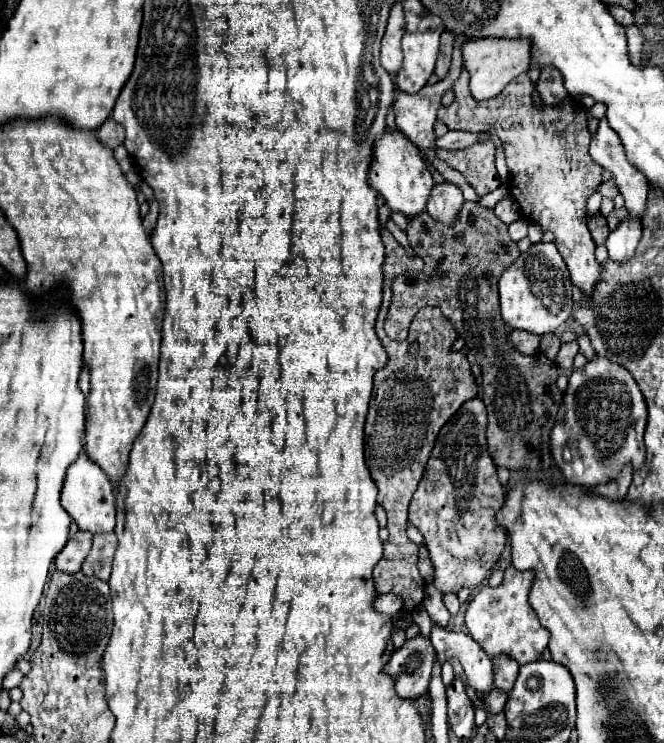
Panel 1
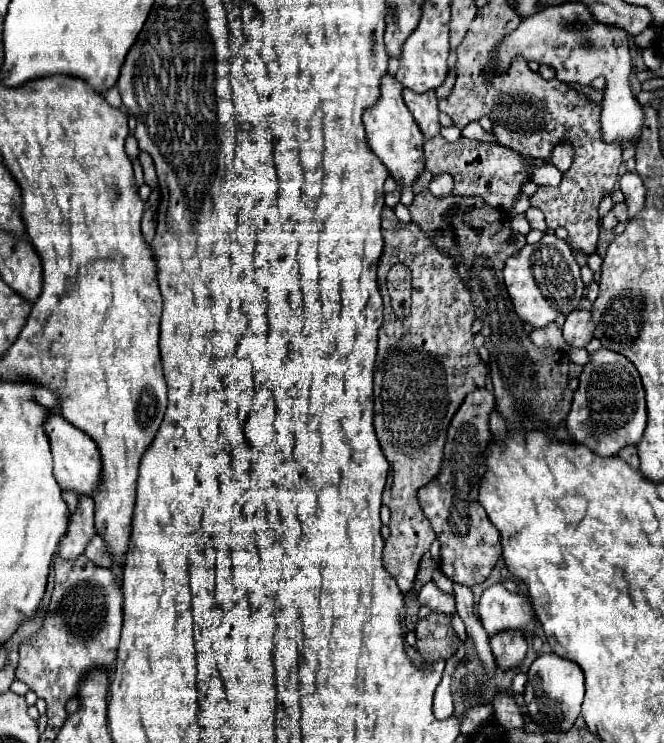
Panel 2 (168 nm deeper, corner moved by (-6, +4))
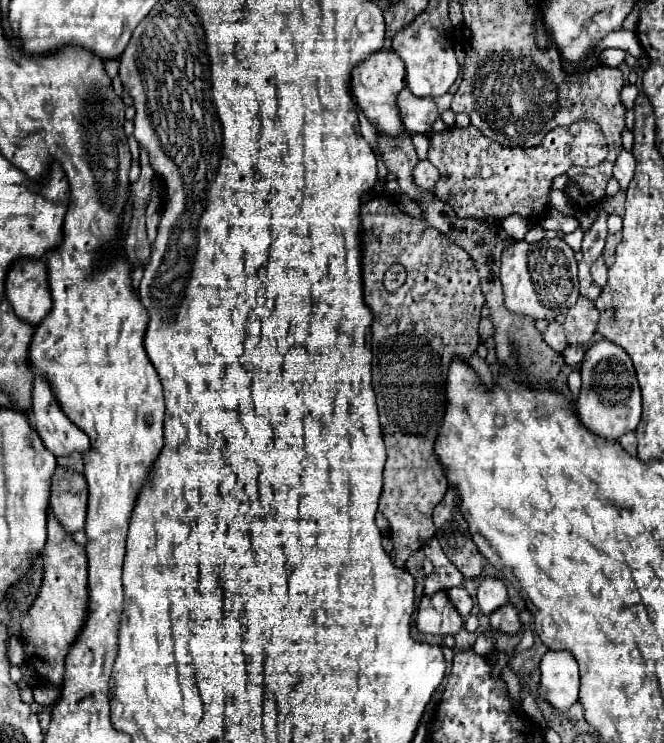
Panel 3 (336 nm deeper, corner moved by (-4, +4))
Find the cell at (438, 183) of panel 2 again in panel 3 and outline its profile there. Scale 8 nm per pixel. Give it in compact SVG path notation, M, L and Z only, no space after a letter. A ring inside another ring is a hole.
M419 161L415 171L413 171L413 179L419 187L423 189L433 189L437 179L439 179L439 171L429 163L429 161Z

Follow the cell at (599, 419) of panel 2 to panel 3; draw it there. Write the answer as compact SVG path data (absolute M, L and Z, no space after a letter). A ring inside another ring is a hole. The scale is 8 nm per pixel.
M607 339L589 347L581 363L581 377L583 385L575 411L585 429L609 441L617 441L621 435L637 429L641 419L641 391L631 357L621 347Z

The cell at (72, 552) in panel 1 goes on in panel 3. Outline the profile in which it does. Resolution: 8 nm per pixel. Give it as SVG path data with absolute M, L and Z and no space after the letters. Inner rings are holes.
M59 467L53 477L51 513L69 535L75 535L77 531L85 529L87 497L89 495L85 477Z

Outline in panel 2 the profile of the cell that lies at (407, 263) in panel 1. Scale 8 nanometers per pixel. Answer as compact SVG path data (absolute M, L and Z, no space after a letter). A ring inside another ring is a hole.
M383 207L381 211L381 229L383 229L383 255L377 267L377 285L383 297L383 325L379 329L379 345L377 345L377 369L375 369L375 431L381 443L381 449L391 465L389 485L383 493L383 503L391 509L391 535L385 541L383 563L385 569L397 579L401 591L409 591L413 587L419 559L425 551L429 551L435 541L435 531L417 499L417 491L431 483L443 467L443 447L447 439L447 427L451 417L463 403L465 395L475 391L475 387L485 387L487 367L479 357L479 351L473 345L471 325L475 321L475 307L471 301L471 293L465 287L461 275L457 273L457 263L451 255L439 249L429 235L425 235L415 223L401 223L391 207ZM395 263L403 263L413 273L413 293L411 293L411 313L405 319L399 319L391 305L385 287L385 277Z

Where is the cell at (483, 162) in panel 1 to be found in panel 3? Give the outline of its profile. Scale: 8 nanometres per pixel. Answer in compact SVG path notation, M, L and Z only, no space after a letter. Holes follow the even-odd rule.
M577 121L569 127L557 127L549 131L537 147L531 147L531 149L501 147L499 143L485 139L481 131L477 131L475 127L467 127L467 129L449 127L441 133L429 135L429 161L441 173L441 179L437 181L437 187L435 187L435 195L443 203L449 203L459 217L489 217L491 215L495 219L505 219L513 213L519 213L527 219L539 219L547 211L547 195L551 191L553 177L567 173L567 169L573 165L583 165L583 167L597 165L605 159L605 155L607 155L605 137L601 135L599 127L589 121Z

